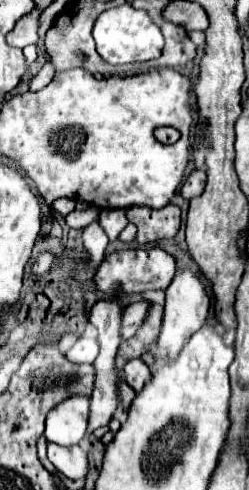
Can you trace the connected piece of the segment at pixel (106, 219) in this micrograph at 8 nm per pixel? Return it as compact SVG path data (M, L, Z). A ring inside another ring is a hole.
M101 210L99 216L99 224L105 230L105 234L109 236L111 242L115 242L121 234L121 230L127 226L127 218L125 218L125 210Z

